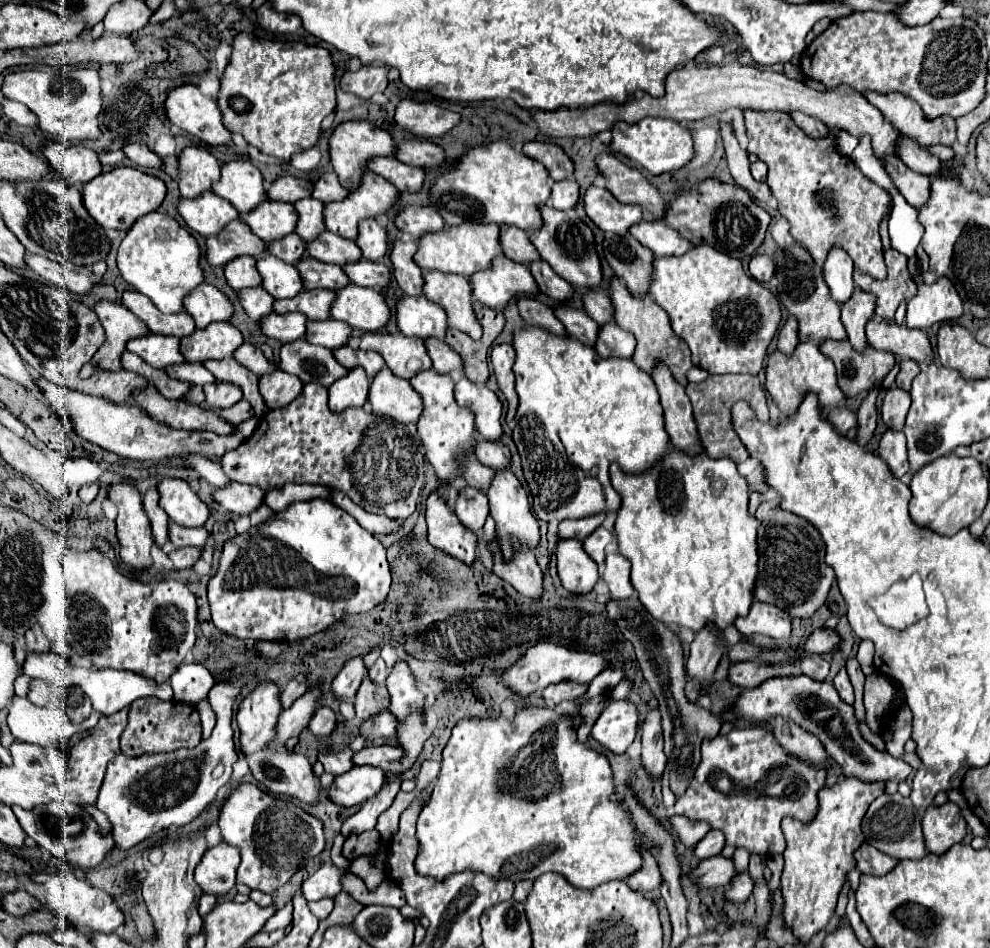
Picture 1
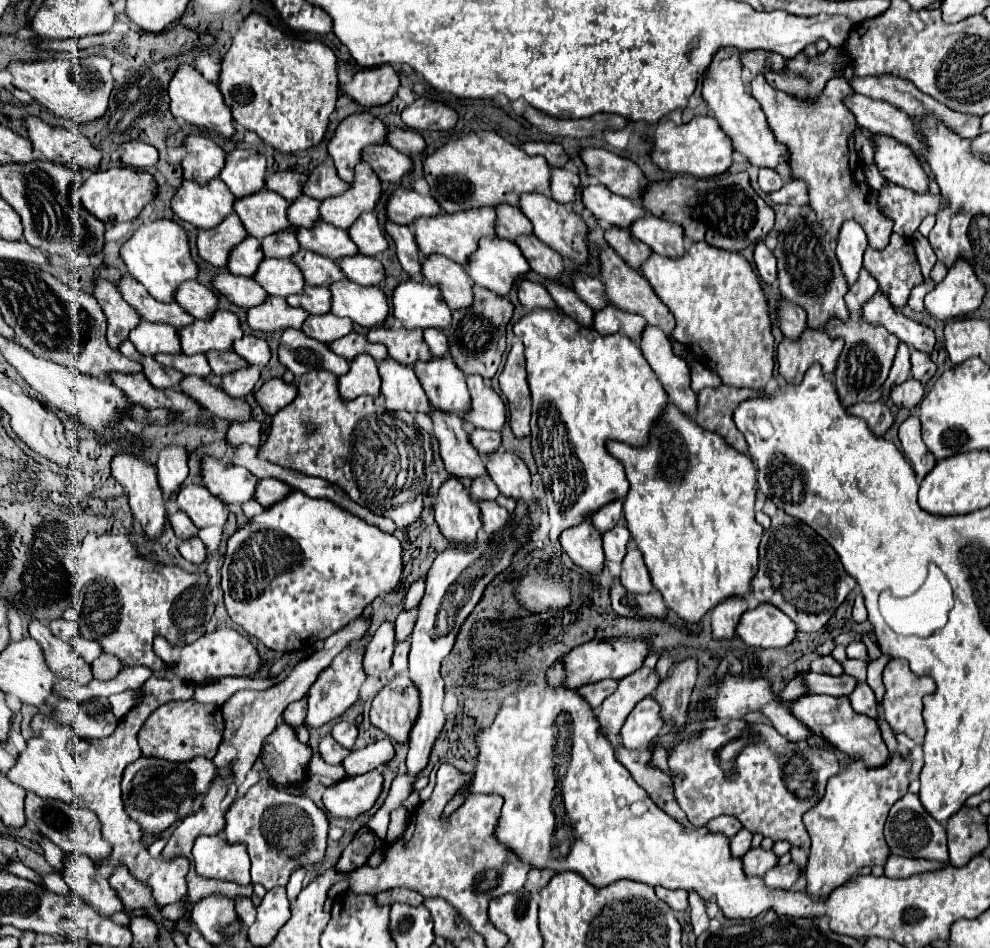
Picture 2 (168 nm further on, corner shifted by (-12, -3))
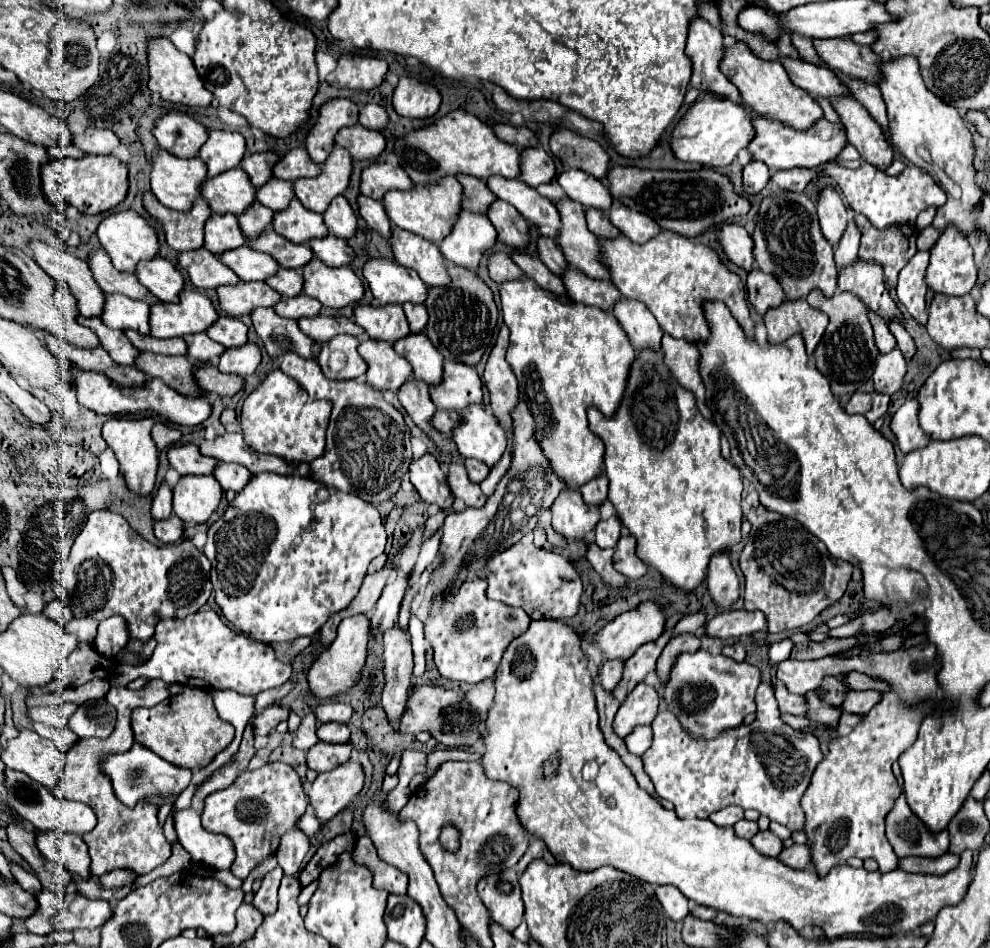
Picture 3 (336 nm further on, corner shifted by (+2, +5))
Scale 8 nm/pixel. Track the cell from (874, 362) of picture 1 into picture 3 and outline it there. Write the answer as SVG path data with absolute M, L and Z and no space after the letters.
M813 290L807 296L807 302L811 308L821 310L829 316L829 326L825 330L825 336L821 338L815 350L817 368L825 378L829 378L831 392L835 398L853 394L871 378L873 364L879 354L873 338L873 328L867 318L867 306L855 294L849 292L837 292L833 298L825 298L819 290Z

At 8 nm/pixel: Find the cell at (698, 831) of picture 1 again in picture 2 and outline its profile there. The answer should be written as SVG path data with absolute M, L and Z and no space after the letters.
M719 816L707 824L711 832L723 832L725 836L733 838L739 830L743 830L743 824L735 816Z

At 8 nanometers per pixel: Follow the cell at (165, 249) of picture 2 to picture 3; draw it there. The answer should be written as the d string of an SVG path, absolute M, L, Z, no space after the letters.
M125 210L125 212L113 212L109 214L97 228L97 236L101 246L105 248L105 252L109 254L109 258L113 260L113 266L119 272L129 272L135 274L135 268L141 260L151 260L153 256L159 256L159 236L155 232L153 226L149 226L149 222L139 216L133 210Z

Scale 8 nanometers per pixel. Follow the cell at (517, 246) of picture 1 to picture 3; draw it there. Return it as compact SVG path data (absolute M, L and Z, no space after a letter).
M457 176L457 180L463 184L463 190L465 190L463 208L469 212L487 214L489 206L497 200L497 196L493 196L493 192L489 192L487 184L473 176Z

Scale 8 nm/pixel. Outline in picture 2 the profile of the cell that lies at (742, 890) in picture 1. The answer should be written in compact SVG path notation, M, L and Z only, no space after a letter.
M789 862L787 866L775 866L773 872L767 872L767 876L763 880L765 880L765 884L769 888L785 888L785 890L789 890L797 882L797 878L801 874L803 874L803 868L799 864L795 864L795 862Z

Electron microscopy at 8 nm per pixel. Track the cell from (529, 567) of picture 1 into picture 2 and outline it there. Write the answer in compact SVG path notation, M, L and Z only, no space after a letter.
M479 502L481 508L481 522L483 522L483 530L491 536L495 534L495 530L503 528L503 524L507 524L509 520L509 512L505 508L501 508L497 502Z

